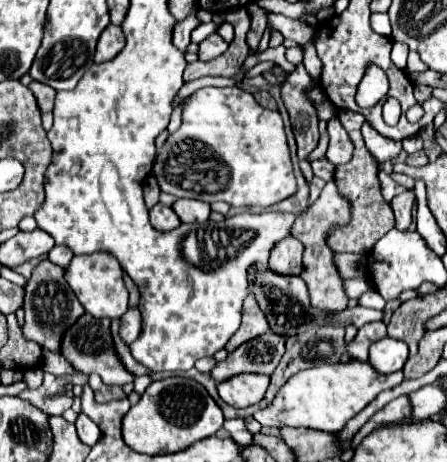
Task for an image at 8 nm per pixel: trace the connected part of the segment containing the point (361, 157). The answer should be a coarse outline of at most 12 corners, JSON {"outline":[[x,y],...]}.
{"outline":[[339,110],[355,150],[335,166],[351,220],[331,228],[333,252],[367,254],[395,218],[367,150],[363,114]]}

